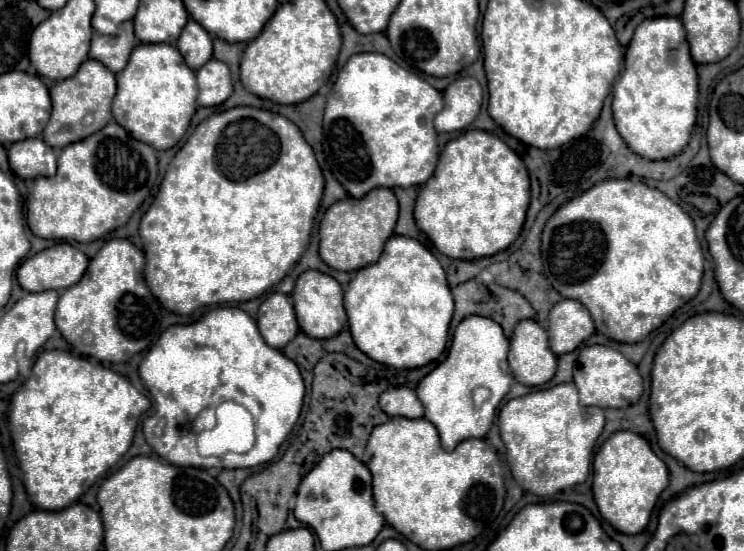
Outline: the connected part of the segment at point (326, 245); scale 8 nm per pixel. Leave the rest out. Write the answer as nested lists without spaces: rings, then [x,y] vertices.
[[[380,188],[372,190],[364,198],[344,198],[332,204],[320,222],[320,258],[334,270],[360,270],[378,262],[384,242],[394,234],[398,220],[398,200],[392,190]]]

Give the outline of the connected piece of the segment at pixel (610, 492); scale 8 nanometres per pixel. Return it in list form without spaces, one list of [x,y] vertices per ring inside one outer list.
[[[614,432],[594,456],[592,492],[600,514],[622,534],[640,534],[656,506],[658,496],[668,486],[668,468],[652,452],[650,444],[636,432]]]

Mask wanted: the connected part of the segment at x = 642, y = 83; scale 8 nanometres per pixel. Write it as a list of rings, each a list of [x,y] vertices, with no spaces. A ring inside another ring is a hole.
[[[650,18],[636,28],[612,96],[616,130],[632,152],[648,160],[666,160],[684,150],[698,114],[698,76],[680,18]]]

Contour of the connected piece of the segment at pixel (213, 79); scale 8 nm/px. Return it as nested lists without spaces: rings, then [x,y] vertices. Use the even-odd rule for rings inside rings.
[[[212,58],[198,72],[198,104],[218,106],[232,94],[232,76],[224,62]]]

